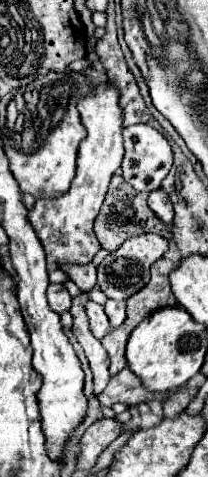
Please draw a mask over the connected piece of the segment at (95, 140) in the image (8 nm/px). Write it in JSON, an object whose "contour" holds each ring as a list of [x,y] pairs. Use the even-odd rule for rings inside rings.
{"contour":[[[108,84],[94,86],[96,92],[92,96],[82,98],[78,102],[78,110],[82,116],[82,124],[88,130],[86,138],[80,142],[78,150],[78,170],[72,180],[68,192],[58,198],[36,198],[34,206],[28,210],[27,219],[36,230],[44,250],[48,264],[90,264],[96,252],[100,250],[100,242],[94,234],[94,220],[100,212],[104,196],[108,192],[108,184],[112,174],[122,162],[122,112],[118,106],[118,90]]]}

